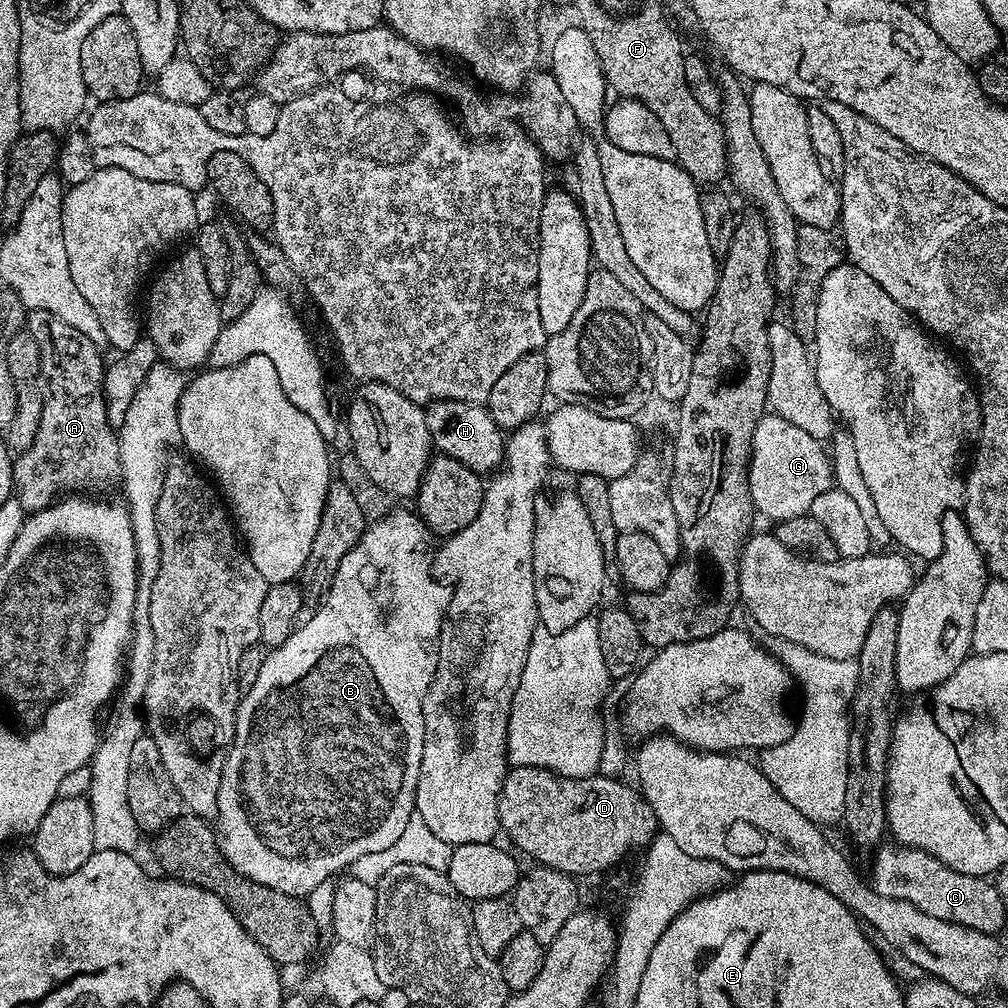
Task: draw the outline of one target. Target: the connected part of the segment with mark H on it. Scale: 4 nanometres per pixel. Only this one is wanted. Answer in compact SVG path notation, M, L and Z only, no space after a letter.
M433 400L427 405L424 417L437 453L454 458L462 462L462 466L481 474L495 473L503 465L506 436L487 407L457 400Z

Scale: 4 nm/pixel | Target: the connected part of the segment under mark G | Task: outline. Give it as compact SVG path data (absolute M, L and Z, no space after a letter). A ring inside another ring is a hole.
M765 414L758 422L748 462L748 489L757 513L779 522L811 513L814 498L833 487L833 468L825 445L798 430L794 422L775 414Z

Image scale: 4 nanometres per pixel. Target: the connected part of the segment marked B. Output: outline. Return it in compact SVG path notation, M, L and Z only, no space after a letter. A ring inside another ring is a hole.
M393 510L381 520L371 521L365 527L360 541L344 555L332 573L327 585L328 601L313 611L310 622L300 624L292 631L290 638L282 642L282 646L271 649L265 655L254 688L241 695L240 703L236 705L236 729L232 745L224 754L222 780L218 786L218 806L214 817L214 831L220 853L238 874L262 886L270 886L270 890L307 898L319 884L329 883L334 872L347 869L355 860L362 858L362 854L386 850L386 846L394 846L394 842L402 838L402 830L406 830L406 822L410 822L416 807L418 770L422 766L424 741L424 692L436 672L436 656L424 640L435 641L439 637L440 625L444 623L444 618L448 615L448 604L452 601L452 588L434 575L432 540L434 541L434 533L412 510Z

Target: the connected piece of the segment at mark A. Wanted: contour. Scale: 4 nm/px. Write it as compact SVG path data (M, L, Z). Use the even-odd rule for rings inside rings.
M31 309L26 316L26 331L38 342L42 350L42 366L39 379L44 380L42 391L42 422L34 442L15 457L12 465L14 498L25 513L41 512L57 500L69 494L100 494L103 488L121 479L120 437L117 429L108 423L108 404L104 401L104 377L106 360L100 357L101 349L88 336L83 336L74 326L56 319L46 310Z

